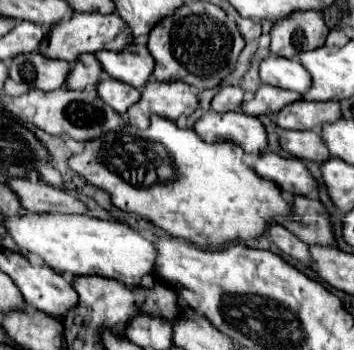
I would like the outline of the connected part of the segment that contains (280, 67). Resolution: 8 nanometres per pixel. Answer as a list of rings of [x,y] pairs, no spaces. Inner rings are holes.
[[[268,55],[260,61],[260,79],[268,85],[304,93],[310,85],[310,73],[296,59]]]

